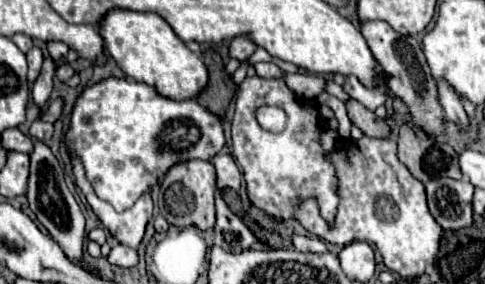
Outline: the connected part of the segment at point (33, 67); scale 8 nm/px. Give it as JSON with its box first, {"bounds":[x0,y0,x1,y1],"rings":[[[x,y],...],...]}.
{"bounds":[26,46,42,82],"rings":[[[34,46],[26,54],[26,58],[28,58],[28,82],[34,82],[38,78],[38,74],[40,74],[40,68],[42,68],[42,52],[40,52],[40,48]]]}

